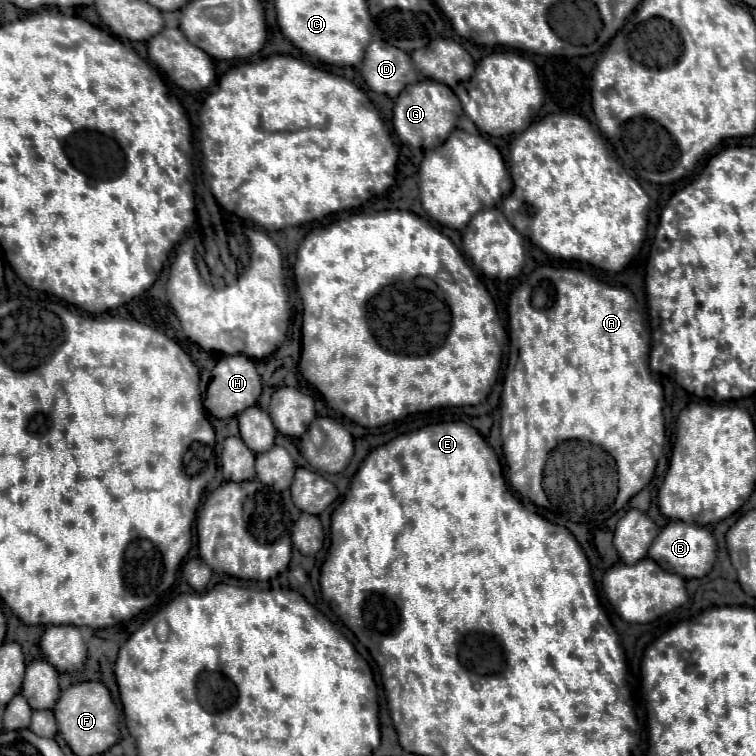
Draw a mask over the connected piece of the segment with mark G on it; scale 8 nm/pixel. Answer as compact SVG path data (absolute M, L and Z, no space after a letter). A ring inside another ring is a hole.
M430 79L410 84L395 99L394 105L394 130L404 144L410 144L414 148L434 148L438 144L444 144L444 140L455 128L458 116L462 114L460 100L454 96L454 92L446 84Z

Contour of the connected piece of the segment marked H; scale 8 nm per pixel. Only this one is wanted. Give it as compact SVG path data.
M222 356L217 360L211 371L211 380L208 388L202 394L202 402L208 414L216 418L232 418L244 412L250 406L256 406L258 396L262 392L260 376L256 372L254 362L248 356Z

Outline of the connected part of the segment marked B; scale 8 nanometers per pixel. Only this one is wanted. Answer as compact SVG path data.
M674 520L668 522L662 528L662 532L656 536L648 556L652 560L658 560L658 564L662 564L666 572L674 572L682 578L702 578L716 562L716 540L710 534L710 530L704 526L694 526L694 524Z

